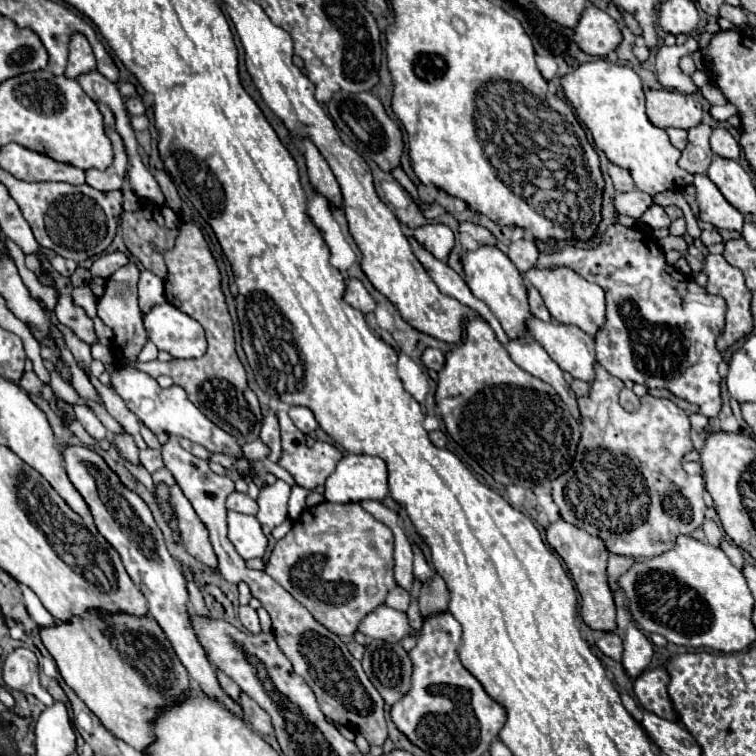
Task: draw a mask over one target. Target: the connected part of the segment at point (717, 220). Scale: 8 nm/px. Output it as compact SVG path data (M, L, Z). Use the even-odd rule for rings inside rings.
M695 175L693 185L697 187L697 203L699 203L699 219L715 225L717 229L729 229L729 231L743 231L745 217L741 211L737 211L709 181L707 175Z

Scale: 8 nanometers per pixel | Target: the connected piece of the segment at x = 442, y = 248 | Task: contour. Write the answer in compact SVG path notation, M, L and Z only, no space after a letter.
M423 225L413 231L413 237L441 261L447 261L455 247L453 231L445 225Z

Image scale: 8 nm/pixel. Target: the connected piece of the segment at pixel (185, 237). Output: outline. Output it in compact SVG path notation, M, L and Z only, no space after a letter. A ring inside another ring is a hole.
M183 223L179 227L179 237L175 247L165 253L165 263L169 267L169 275L165 279L165 297L183 313L197 319L207 333L207 353L199 359L173 359L169 363L149 361L139 363L139 371L159 377L169 375L175 385L183 387L189 395L189 401L205 413L215 425L223 431L231 433L241 445L259 439L263 415L259 407L257 395L247 385L247 375L241 359L235 349L235 329L229 315L229 307L225 303L225 295L221 289L221 273L215 257L209 251L209 245L195 223Z

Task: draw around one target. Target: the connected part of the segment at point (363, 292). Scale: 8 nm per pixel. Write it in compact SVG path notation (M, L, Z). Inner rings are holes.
M349 279L347 291L345 291L345 301L347 301L351 307L359 309L363 315L373 313L375 307L377 307L375 299L369 295L369 291L365 289L365 285L363 285L359 279Z

